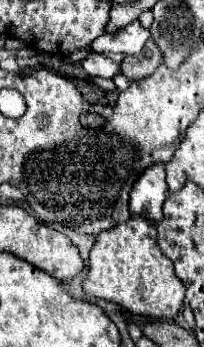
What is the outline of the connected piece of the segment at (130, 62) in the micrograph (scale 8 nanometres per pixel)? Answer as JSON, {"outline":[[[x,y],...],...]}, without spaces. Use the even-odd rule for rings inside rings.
{"outline":[[[148,42],[144,46],[142,54],[138,54],[138,56],[126,56],[122,60],[120,68],[122,68],[122,74],[126,78],[130,78],[130,80],[144,78],[144,76],[152,74],[160,66],[160,58],[162,58],[162,54],[160,54],[158,46],[154,42]]]}

